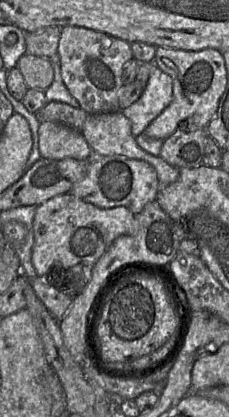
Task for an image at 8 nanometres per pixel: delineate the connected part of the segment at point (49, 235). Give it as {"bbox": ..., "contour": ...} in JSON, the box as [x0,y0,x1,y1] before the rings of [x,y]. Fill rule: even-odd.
{"bbox":[32,193,135,285],"contour":[[[71,193],[57,195],[36,207],[33,219],[34,244],[32,263],[38,277],[48,275],[53,269],[75,269],[81,272],[86,285],[91,279],[92,268],[108,250],[113,241],[121,235],[135,232],[135,217],[128,208],[100,208],[80,200]]]}

